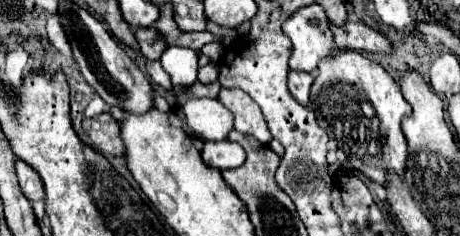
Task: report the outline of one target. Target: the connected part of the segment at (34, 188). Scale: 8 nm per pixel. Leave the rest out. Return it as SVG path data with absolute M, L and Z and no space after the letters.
M16 161L16 173L18 173L18 181L20 181L20 187L22 187L22 193L30 201L42 201L46 197L44 183L42 183L40 175L34 169L30 169L26 163Z

